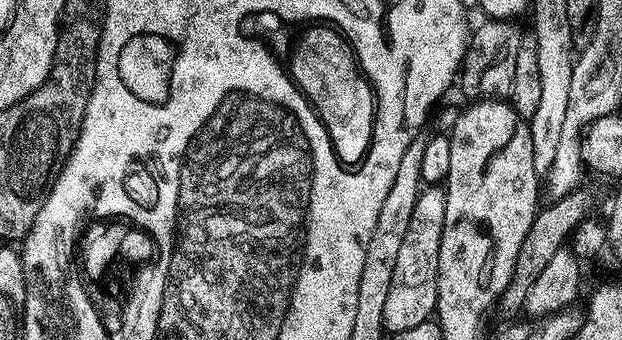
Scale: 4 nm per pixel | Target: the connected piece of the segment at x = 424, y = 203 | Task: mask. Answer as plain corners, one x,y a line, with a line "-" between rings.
441,187
423,189
419,193
396,256
392,281
388,286
387,301
384,303
384,320
387,324
427,322
435,313
438,303
440,240
443,238
445,211
446,195

